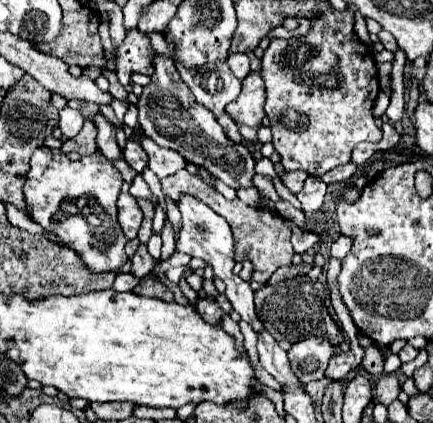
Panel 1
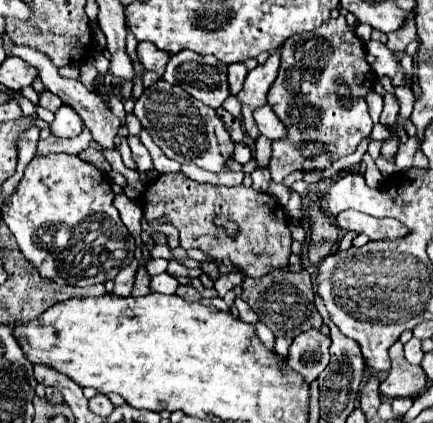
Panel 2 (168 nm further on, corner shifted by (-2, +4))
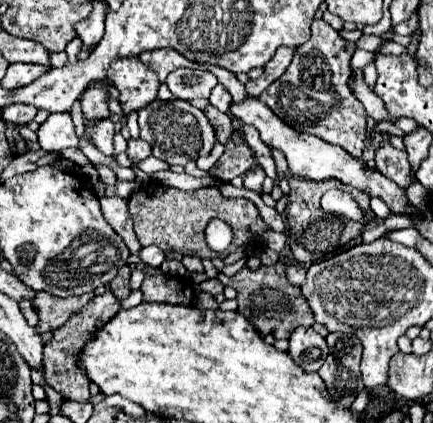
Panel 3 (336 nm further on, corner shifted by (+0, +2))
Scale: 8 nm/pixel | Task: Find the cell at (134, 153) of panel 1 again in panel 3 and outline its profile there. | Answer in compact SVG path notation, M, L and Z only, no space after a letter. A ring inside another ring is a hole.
M141 138L139 140L129 140L129 146L127 146L127 156L133 164L139 164L141 160L145 160L147 156L151 156L151 146L147 142L143 142Z

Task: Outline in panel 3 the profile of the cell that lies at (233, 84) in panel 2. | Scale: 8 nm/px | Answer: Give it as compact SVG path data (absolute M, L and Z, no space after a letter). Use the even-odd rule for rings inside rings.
M217 84L217 86L213 88L213 92L211 92L209 102L211 102L217 110L221 110L221 112L229 112L229 106L231 106L231 94L227 92L227 88L225 88L223 84Z

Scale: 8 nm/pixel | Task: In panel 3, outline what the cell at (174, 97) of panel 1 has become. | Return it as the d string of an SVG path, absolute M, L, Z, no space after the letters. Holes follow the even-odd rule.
M153 100L143 110L139 110L139 128L141 140L153 148L153 156L169 164L185 166L187 162L207 156L217 144L215 128L209 124L205 112L187 100Z

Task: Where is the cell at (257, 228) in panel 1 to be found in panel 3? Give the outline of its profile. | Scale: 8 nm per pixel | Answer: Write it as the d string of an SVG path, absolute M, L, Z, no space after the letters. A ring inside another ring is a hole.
M159 182L147 184L131 194L129 214L135 222L135 234L141 246L155 244L163 252L193 254L197 258L225 258L227 252L213 252L205 242L205 226L211 218L221 218L233 226L235 240L233 246L265 246L265 234L271 230L261 218L257 206L247 198L227 198L219 188L199 188L199 190L179 190L175 186L165 186Z

